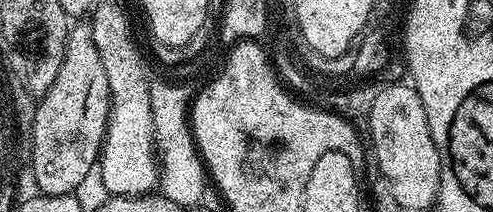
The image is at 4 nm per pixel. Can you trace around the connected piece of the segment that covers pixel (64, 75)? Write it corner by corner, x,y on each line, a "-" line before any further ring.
78,22
75,23
69,32
69,36
66,39
64,58
61,59
60,71
56,74
56,81
52,82
52,86
43,96
39,99
39,102
35,105
34,118
30,131
30,139
32,138
32,144
30,146
30,164
28,160
28,166
32,168
32,176
38,186
37,191
41,195
45,196
67,196
71,195
75,189
78,188
80,182
87,177
89,172
93,171
97,159
101,153
102,140
106,134
106,124
109,120
110,112
110,91
108,90
108,80
105,77
104,66
100,63
100,56
96,51
94,41
92,41
91,28
89,23

